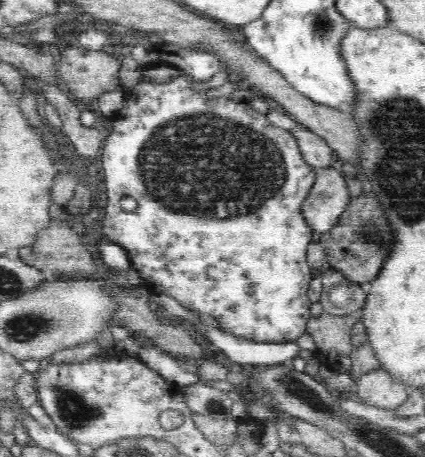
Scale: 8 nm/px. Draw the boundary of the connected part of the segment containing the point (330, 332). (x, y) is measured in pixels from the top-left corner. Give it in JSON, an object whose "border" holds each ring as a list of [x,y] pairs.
{"border":[[[362,310],[344,316],[334,316],[323,311],[318,317],[311,317],[305,325],[305,331],[315,341],[314,358],[336,368],[340,356],[350,356],[354,351],[351,328],[361,320]]]}

